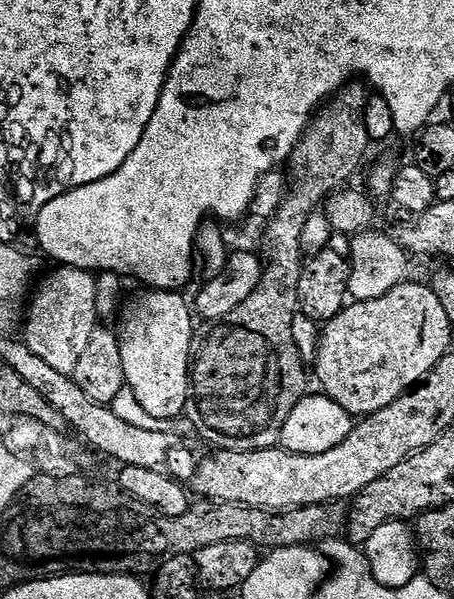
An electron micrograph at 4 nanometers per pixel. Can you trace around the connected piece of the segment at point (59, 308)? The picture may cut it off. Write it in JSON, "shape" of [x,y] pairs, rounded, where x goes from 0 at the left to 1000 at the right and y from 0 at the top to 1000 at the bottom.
{"shape":[[[132,442],[121,449],[126,452],[101,461],[97,474],[90,479],[86,474],[68,494],[48,541],[48,566],[62,574],[66,589],[93,596],[101,609],[128,616],[128,623],[139,626],[159,626],[181,589],[189,589],[189,576],[198,576],[198,563],[216,549],[214,461],[170,446]]]}

